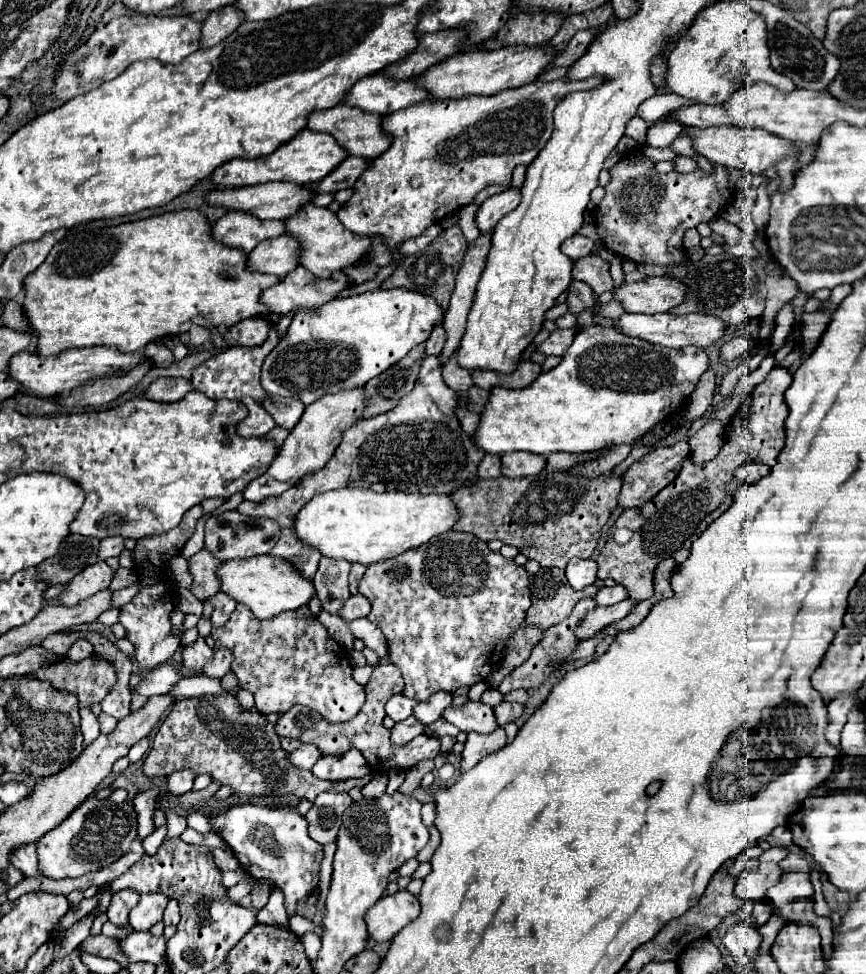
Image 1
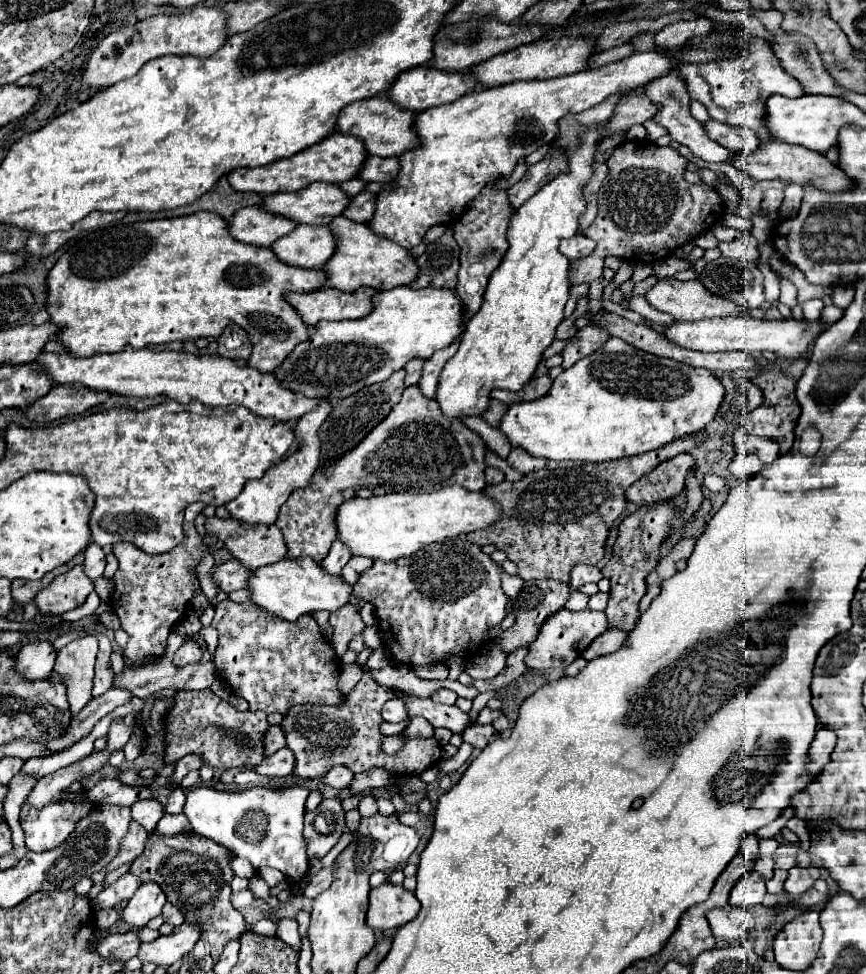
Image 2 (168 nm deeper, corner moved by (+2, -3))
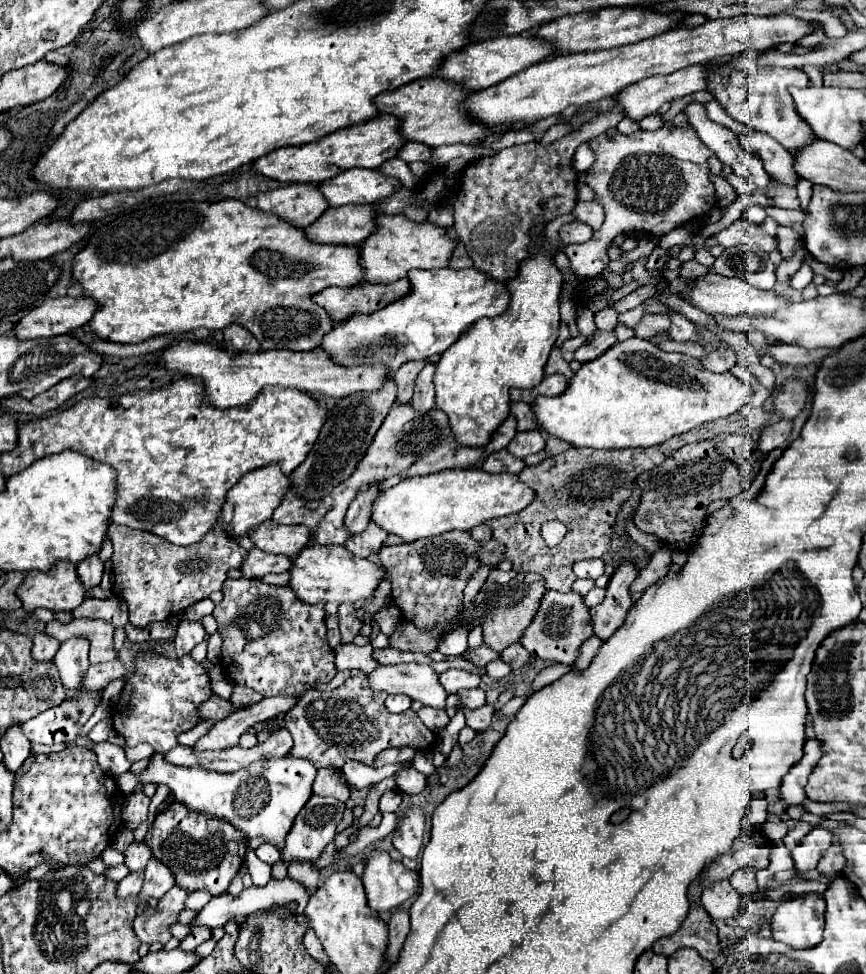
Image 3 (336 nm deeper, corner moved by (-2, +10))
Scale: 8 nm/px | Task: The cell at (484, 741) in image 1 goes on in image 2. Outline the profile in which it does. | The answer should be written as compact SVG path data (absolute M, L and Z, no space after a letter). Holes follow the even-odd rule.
M471 725L463 735L463 741L473 745L475 749L483 749L491 743L491 739L495 737L495 729L491 725Z

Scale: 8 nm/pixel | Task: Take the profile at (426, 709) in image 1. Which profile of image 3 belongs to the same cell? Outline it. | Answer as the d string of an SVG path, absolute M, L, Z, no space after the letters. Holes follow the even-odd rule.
M447 670L439 674L439 680L449 694L455 694L457 690L463 690L463 688L477 688L481 684L481 676L467 670Z

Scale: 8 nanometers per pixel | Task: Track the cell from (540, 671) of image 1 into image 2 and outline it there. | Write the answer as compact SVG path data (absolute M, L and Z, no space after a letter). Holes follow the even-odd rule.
M571 591L571 597L565 603L565 607L571 609L571 611L583 611L583 609L587 609L587 601L589 601L587 595L583 595L579 591Z

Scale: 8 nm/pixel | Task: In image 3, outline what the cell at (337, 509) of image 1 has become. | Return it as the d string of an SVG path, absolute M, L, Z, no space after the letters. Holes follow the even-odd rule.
M481 468L445 470L429 476L405 478L397 486L383 490L373 504L373 522L381 524L387 532L401 536L405 542L415 542L451 530L469 532L473 526L485 524L493 518L521 512L533 498L535 490L515 474L489 474Z

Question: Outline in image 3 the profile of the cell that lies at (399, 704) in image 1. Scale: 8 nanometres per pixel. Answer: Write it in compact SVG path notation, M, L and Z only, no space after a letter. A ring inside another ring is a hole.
M395 694L395 696L387 696L385 700L385 706L389 712L395 712L395 714L401 714L405 710L411 708L411 698L409 696L401 696L401 694Z

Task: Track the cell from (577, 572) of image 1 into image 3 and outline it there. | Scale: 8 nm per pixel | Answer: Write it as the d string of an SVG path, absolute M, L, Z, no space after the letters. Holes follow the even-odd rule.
M583 560L573 566L577 578L599 578L603 574L603 560Z

